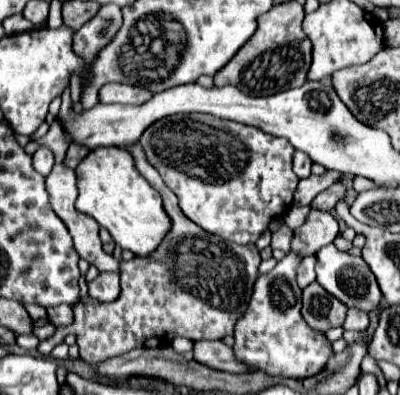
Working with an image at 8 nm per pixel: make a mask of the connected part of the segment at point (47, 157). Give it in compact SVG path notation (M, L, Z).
M39 147L35 153L33 153L33 167L35 171L39 171L43 177L47 177L51 173L51 167L53 167L53 153L47 149L47 147Z

